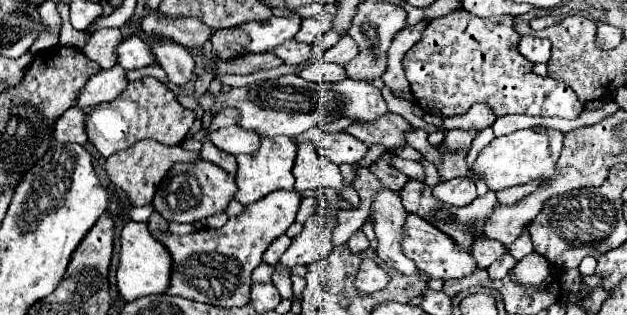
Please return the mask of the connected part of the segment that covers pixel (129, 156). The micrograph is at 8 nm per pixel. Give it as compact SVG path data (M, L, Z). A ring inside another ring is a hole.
M145 139L125 151L119 151L119 153L113 153L111 157L107 157L103 167L109 175L109 181L115 187L123 189L135 207L141 207L141 205L151 205L153 193L155 193L157 185L161 183L161 177L165 177L165 173L169 171L169 165L175 165L177 161L195 161L195 159L197 159L197 153L185 151L181 145L167 147L159 141Z

